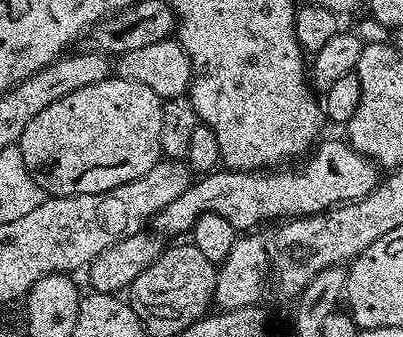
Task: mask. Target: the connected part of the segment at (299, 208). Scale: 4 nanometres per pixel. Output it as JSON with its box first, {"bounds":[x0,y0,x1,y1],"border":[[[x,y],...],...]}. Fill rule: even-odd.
{"bounds":[150,140,378,236],"border":[[[340,140],[340,142],[321,141],[307,155],[306,161],[300,165],[304,164],[305,166],[300,166],[297,170],[288,170],[292,168],[268,168],[265,170],[217,168],[203,175],[199,180],[193,181],[186,188],[186,192],[182,192],[182,196],[178,196],[178,200],[174,200],[174,204],[166,204],[166,208],[158,211],[150,223],[151,229],[161,236],[169,236],[168,234],[187,235],[193,224],[203,214],[217,214],[222,216],[222,220],[230,220],[230,224],[237,232],[248,232],[261,224],[272,224],[277,220],[307,218],[310,214],[323,214],[324,211],[331,210],[333,206],[338,206],[341,202],[356,202],[372,191],[378,181],[376,163],[371,162],[369,158],[362,157],[344,140]]]}

